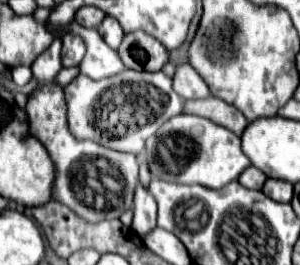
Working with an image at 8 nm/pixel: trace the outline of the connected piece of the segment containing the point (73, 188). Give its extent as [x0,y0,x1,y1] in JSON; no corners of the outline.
[25,38,139,223]

